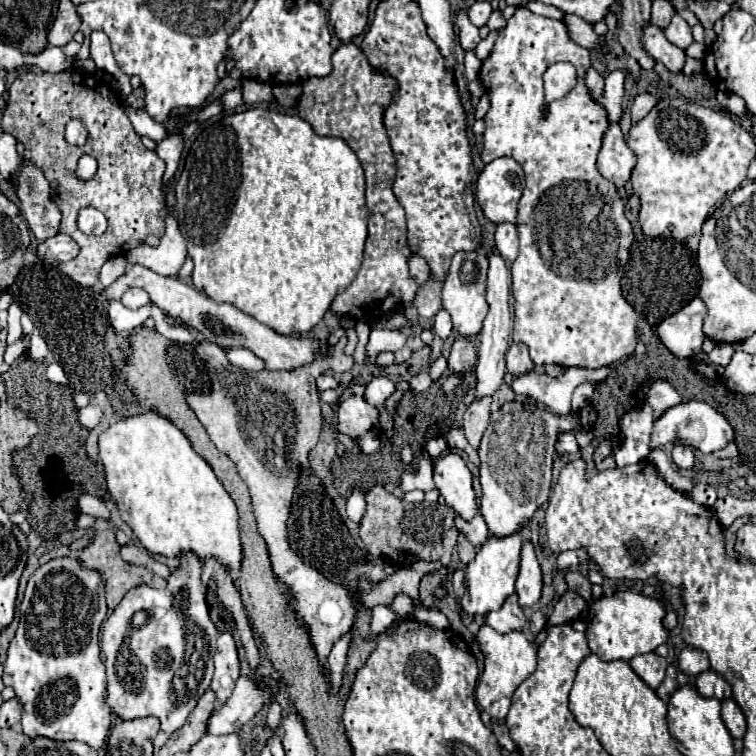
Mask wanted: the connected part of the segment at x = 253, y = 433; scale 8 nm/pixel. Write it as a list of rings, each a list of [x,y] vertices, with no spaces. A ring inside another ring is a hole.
[[[340,337],[328,359],[314,361],[308,367],[300,367],[294,371],[248,373],[234,367],[226,359],[224,349],[220,349],[218,345],[198,341],[194,343],[194,351],[202,359],[210,381],[206,391],[186,393],[190,409],[206,427],[214,445],[234,461],[240,477],[250,489],[258,531],[266,541],[272,571],[276,573],[276,579],[290,589],[292,599],[288,605],[300,619],[300,625],[308,629],[320,667],[326,665],[332,645],[346,631],[350,631],[358,611],[358,603],[368,609],[372,609],[374,605],[388,605],[396,593],[408,593],[414,603],[418,603],[418,583],[422,575],[442,567],[438,561],[418,561],[410,567],[392,573],[376,585],[360,577],[360,581],[356,583],[356,591],[348,591],[344,589],[344,585],[328,581],[322,573],[306,565],[288,541],[288,515],[292,505],[292,493],[296,489],[296,473],[300,473],[300,465],[308,461],[308,451],[316,445],[322,429],[322,411],[316,389],[316,377],[322,375],[326,369],[350,371],[354,367],[354,357],[344,353],[346,343],[348,339]]]

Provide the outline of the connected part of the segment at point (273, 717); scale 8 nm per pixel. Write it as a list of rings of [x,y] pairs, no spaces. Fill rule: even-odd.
[[[276,701],[270,703],[268,715],[266,715],[266,721],[264,721],[264,727],[270,729],[270,731],[274,731],[274,733],[278,733],[282,721],[284,721],[284,717],[282,717],[282,707],[280,707],[280,703],[276,703]]]

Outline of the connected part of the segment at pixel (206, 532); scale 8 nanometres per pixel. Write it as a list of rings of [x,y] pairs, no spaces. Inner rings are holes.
[[[148,409],[116,421],[98,437],[98,455],[106,471],[108,491],[120,509],[120,517],[132,527],[150,553],[174,557],[184,551],[194,551],[200,559],[216,557],[228,571],[240,569],[242,547],[238,537],[236,505],[216,479],[212,467],[192,449],[188,437],[184,437],[168,417],[156,413],[156,409]]]

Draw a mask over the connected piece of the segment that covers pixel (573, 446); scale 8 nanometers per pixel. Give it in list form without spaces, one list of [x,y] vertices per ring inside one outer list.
[[[562,433],[562,435],[558,437],[556,457],[558,457],[560,453],[580,453],[580,447],[578,447],[578,443],[576,443],[576,439],[574,439],[572,433]]]

